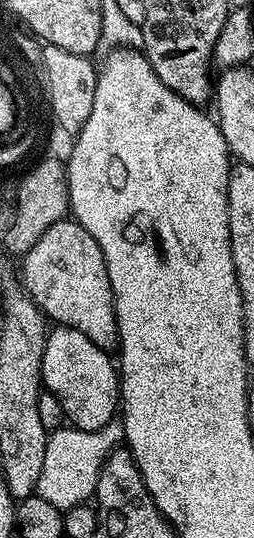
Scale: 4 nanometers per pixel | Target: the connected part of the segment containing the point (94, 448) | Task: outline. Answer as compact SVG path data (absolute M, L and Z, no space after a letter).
M113 420L100 430L77 430L67 424L50 431L45 444L44 459L41 460L40 476L35 485L36 491L45 500L49 500L49 504L62 511L86 503L97 488L104 460L116 444L122 442L123 423L119 420Z

